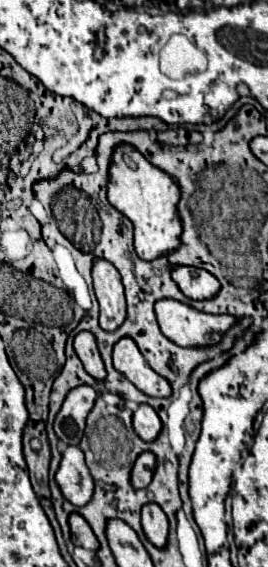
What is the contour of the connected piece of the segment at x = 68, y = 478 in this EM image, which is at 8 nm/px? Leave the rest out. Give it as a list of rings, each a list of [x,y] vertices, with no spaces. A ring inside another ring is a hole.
[[[69,445],[63,451],[59,469],[55,473],[55,481],[67,501],[81,507],[93,495],[93,477],[85,465],[83,451],[75,445]]]

